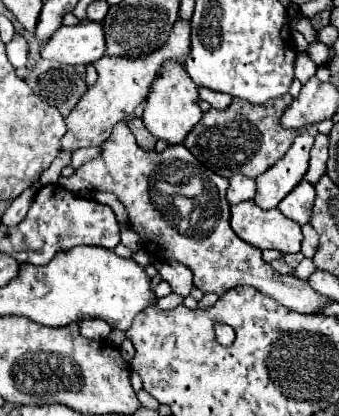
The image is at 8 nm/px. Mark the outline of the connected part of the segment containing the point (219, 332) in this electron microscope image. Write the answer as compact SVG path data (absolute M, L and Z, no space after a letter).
M216 324L214 326L216 330L216 340L222 344L222 346L230 346L234 342L234 330L226 324Z

